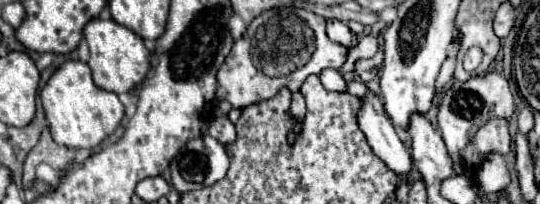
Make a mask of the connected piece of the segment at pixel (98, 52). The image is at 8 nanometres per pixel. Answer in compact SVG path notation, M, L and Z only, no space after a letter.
M94 18L84 26L84 38L90 46L88 66L92 70L94 84L98 88L104 88L104 90L110 90L116 94L130 92L148 74L150 50L144 46L144 40L138 34L134 34L130 28L126 28L114 20Z

